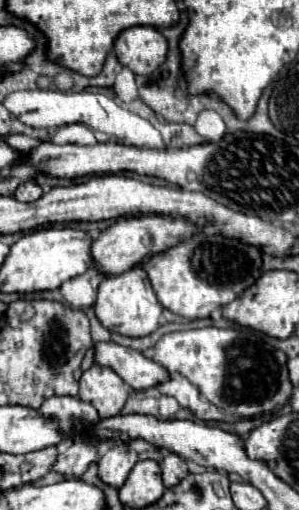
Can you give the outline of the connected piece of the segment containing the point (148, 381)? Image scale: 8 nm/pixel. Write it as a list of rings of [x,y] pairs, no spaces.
[[[96,343],[96,363],[112,367],[130,387],[150,389],[170,379],[170,373],[160,363],[144,357],[140,351],[108,343]]]

